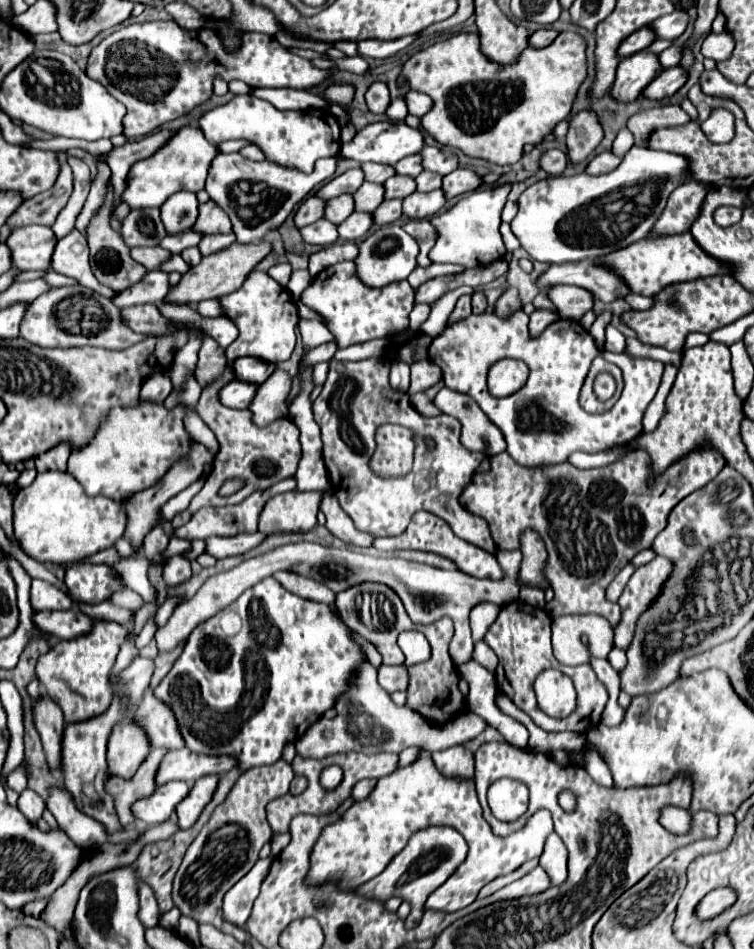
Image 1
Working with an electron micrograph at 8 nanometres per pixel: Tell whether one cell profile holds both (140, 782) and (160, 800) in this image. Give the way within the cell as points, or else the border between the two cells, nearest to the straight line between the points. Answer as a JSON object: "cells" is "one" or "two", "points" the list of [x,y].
{"cells":"two","points":[[137,823],[131,809],[133,803],[152,795],[158,786]]}

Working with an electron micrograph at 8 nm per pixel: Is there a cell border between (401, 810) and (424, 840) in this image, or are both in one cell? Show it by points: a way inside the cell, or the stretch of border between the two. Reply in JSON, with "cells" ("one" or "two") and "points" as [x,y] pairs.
{"cells":"two","points":[[391,862],[407,846],[409,839],[415,833],[429,827],[452,827],[459,831],[464,838]]}

